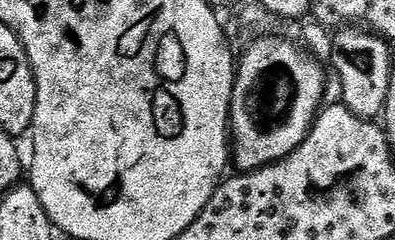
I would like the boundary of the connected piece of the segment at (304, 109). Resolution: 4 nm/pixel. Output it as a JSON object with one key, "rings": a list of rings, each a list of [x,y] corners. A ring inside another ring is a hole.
{"rings":[[[254,40],[236,61],[228,126],[233,168],[244,173],[292,155],[309,135],[326,93],[326,73],[312,54],[286,41]]]}

